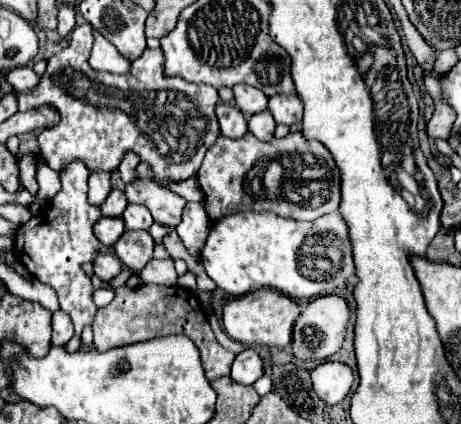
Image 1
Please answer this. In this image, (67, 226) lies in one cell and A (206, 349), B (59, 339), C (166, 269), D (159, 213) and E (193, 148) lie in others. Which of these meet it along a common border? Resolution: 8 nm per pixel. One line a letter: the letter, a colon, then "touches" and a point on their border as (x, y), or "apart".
A: touches (94, 316)
B: touches (69, 319)
C: apart
D: apart
E: touches (76, 159)

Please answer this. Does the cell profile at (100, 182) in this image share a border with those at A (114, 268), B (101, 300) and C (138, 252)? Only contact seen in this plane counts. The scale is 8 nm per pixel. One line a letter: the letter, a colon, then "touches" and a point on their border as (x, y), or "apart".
A: apart
B: apart
C: apart

